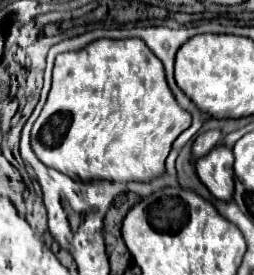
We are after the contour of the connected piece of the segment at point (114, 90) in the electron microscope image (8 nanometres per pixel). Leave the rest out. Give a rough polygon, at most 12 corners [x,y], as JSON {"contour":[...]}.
{"contour":[[138,38],[56,58],[30,144],[76,182],[164,176],[192,116]]}

